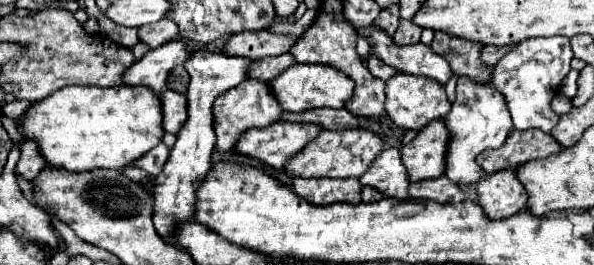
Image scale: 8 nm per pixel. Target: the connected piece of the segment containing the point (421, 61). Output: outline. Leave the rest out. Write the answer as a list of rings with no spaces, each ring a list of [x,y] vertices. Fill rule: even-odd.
[[[377,24],[363,26],[359,30],[359,36],[363,36],[369,42],[375,56],[379,56],[385,64],[395,66],[399,72],[427,76],[441,84],[445,84],[453,76],[445,58],[435,54],[431,46],[425,46],[423,42],[413,46],[399,46]]]

